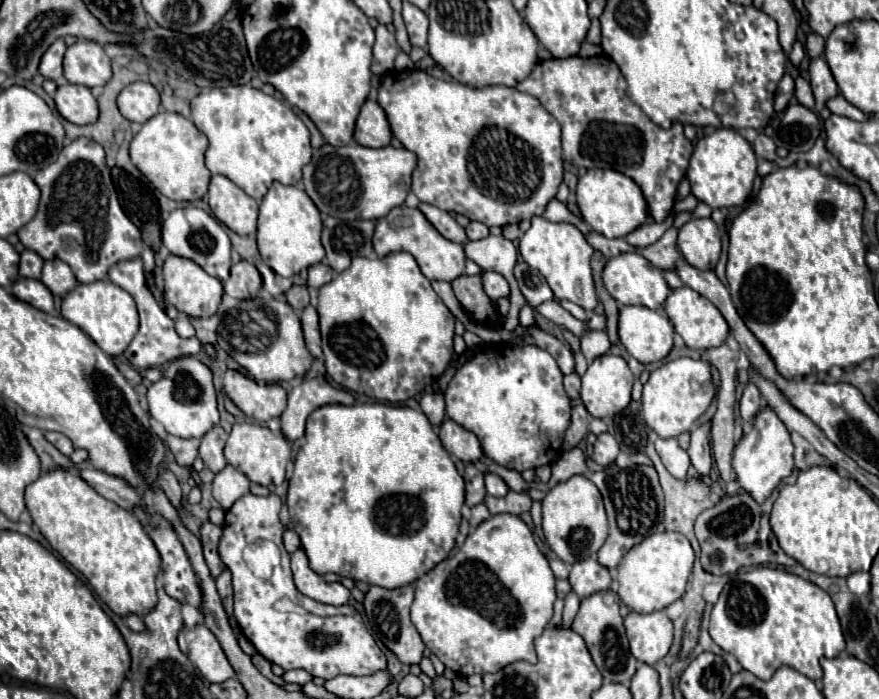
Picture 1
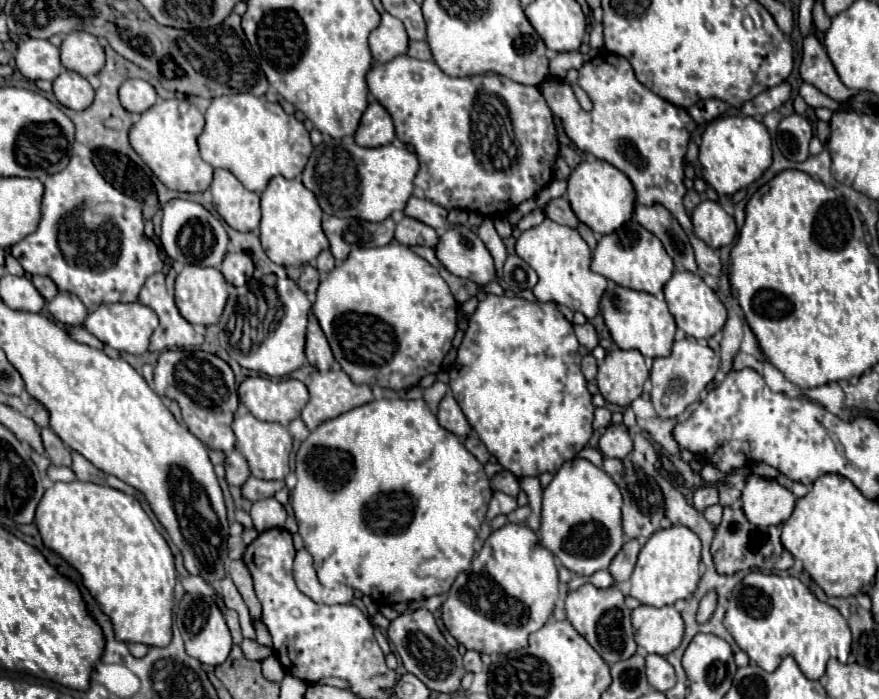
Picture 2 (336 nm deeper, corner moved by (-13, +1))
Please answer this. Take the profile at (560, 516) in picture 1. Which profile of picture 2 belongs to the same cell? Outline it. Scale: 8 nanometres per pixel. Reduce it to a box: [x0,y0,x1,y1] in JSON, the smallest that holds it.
[538,459,624,575]

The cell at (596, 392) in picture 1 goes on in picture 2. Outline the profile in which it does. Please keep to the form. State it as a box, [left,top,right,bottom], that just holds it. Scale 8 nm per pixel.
[596,349,650,407]

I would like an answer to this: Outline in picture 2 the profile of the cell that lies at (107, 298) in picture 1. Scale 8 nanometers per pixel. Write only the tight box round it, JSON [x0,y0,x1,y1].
[84,301,158,355]

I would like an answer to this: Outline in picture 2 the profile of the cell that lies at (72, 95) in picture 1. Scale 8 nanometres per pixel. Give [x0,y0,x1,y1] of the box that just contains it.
[54,71,94,111]

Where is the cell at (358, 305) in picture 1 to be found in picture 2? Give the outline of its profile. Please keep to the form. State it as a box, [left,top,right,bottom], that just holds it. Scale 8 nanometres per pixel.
[314,240,458,391]

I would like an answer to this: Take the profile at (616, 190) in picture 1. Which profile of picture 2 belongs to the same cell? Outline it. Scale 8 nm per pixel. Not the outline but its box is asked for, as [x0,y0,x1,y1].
[568,161,636,235]

